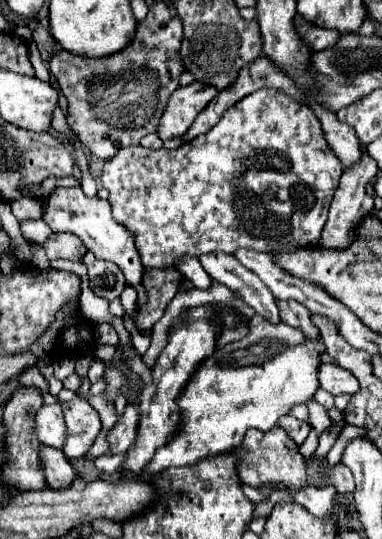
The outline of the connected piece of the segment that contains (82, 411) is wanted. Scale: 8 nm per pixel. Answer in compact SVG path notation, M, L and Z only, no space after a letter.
M77 396L75 400L63 404L63 412L67 424L67 440L63 446L63 454L69 460L81 458L91 448L95 436L101 430L99 414L83 396Z

